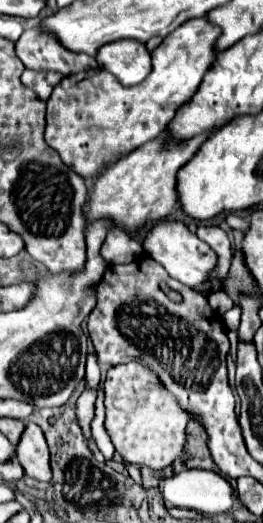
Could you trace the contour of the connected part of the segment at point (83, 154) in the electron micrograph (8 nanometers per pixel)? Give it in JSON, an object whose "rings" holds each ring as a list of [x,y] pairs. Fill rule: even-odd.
{"rings":[[[206,16],[188,20],[188,24],[176,28],[150,52],[152,72],[132,88],[124,88],[102,68],[66,76],[46,100],[46,144],[82,178],[94,178],[104,164],[112,164],[130,150],[160,136],[176,112],[192,100],[204,74],[214,64],[218,36],[220,28]]]}

